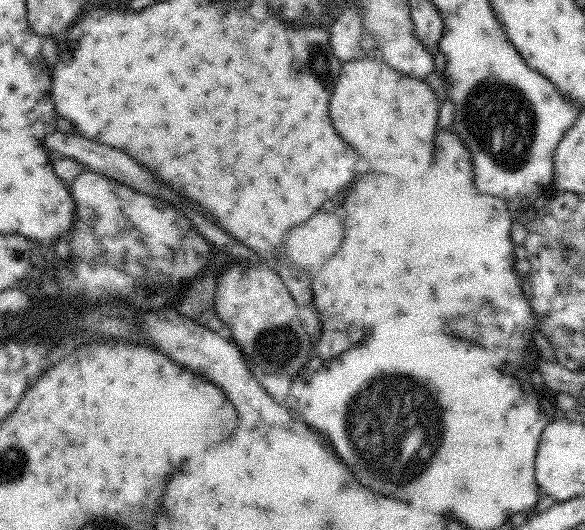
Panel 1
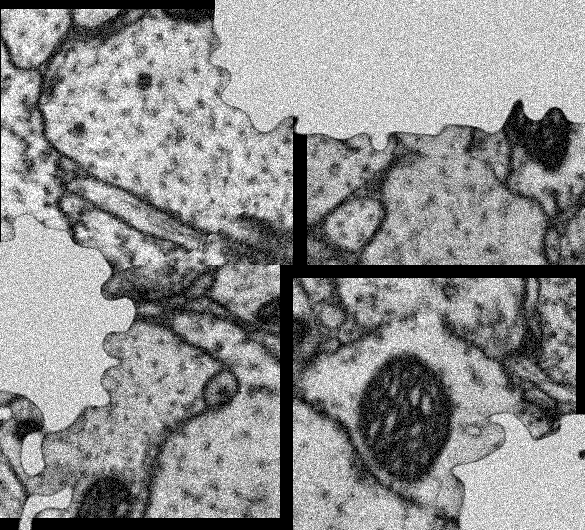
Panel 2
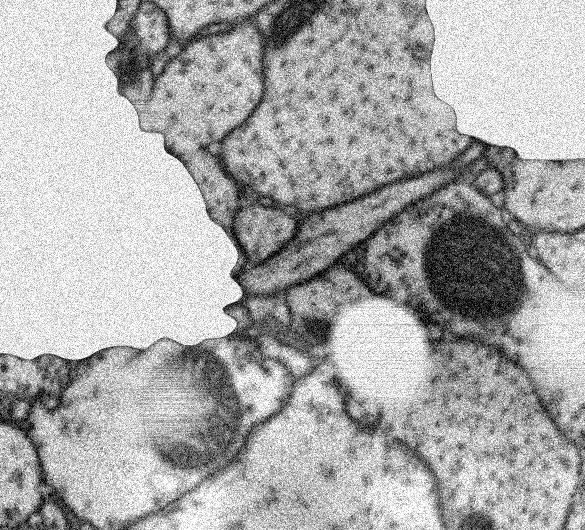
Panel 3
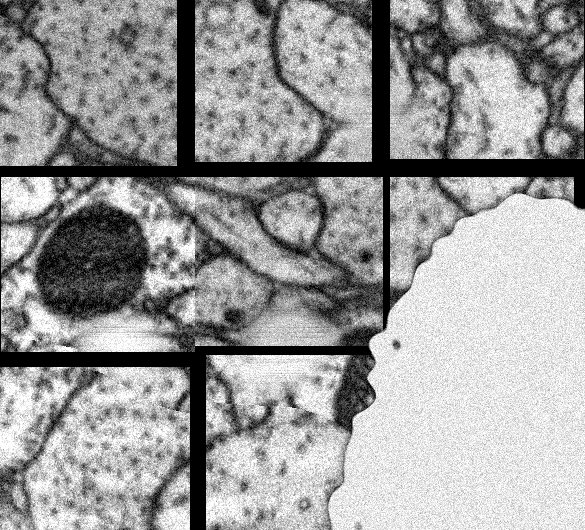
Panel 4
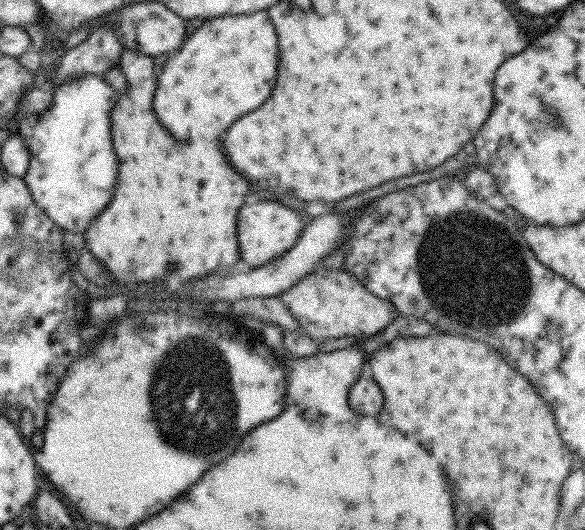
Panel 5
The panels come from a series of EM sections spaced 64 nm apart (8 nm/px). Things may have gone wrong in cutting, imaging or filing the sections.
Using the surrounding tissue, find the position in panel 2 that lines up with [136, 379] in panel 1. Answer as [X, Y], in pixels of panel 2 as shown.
[140, 353]

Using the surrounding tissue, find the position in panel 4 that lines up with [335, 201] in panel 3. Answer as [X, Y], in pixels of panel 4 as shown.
[222, 189]

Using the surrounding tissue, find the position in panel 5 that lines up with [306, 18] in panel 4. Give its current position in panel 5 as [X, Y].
[240, 38]

